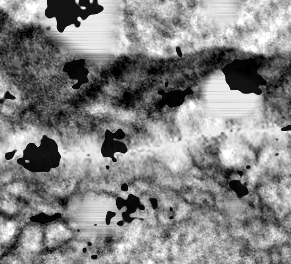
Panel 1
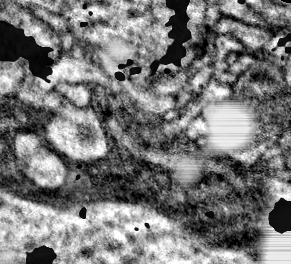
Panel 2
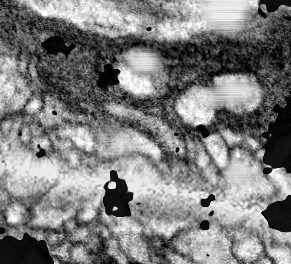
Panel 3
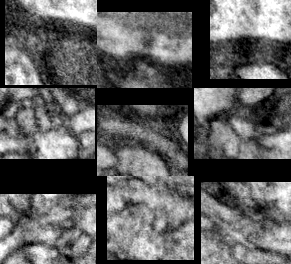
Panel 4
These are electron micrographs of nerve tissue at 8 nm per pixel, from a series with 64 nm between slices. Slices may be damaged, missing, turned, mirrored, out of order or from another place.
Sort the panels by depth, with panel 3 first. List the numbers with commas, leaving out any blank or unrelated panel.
3, 4, 1, 2

